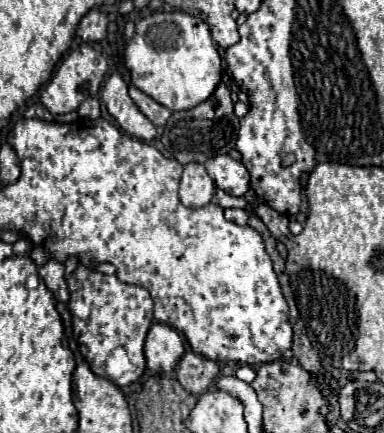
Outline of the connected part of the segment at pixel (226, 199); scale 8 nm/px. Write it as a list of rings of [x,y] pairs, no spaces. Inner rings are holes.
[[[216,190],[214,198],[212,198],[220,208],[242,208],[246,210],[248,204],[244,198],[236,198],[236,196],[228,196],[224,190]]]

